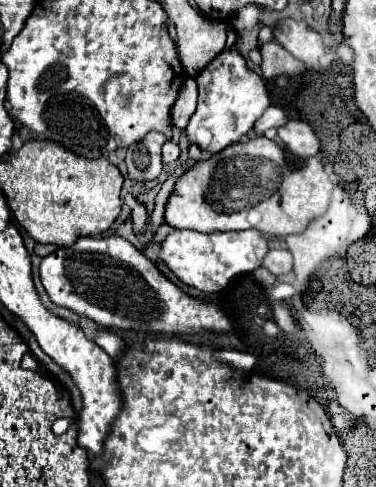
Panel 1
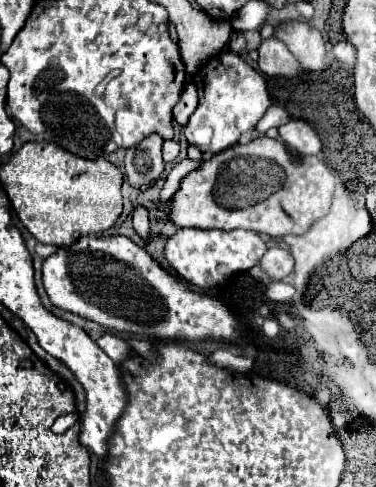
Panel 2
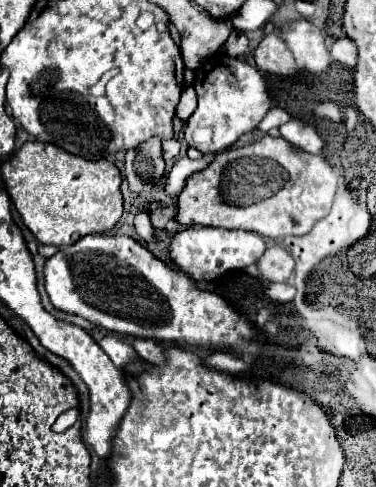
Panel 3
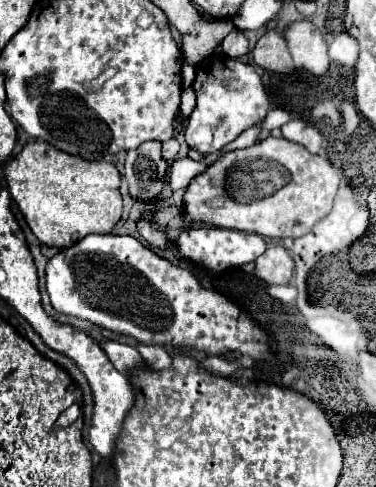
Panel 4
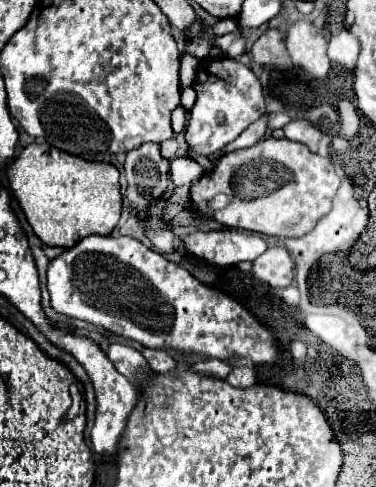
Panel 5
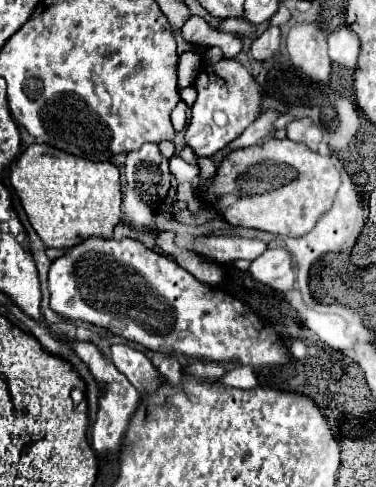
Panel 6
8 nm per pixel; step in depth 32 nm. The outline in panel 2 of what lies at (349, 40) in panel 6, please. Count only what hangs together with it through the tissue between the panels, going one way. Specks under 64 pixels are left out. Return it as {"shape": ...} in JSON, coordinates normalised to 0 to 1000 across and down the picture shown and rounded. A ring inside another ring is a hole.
{"shape":[[[904,82],[883,94],[883,115],[888,123],[899,123],[910,136],[941,136],[947,127],[947,99],[936,99],[931,86]]]}

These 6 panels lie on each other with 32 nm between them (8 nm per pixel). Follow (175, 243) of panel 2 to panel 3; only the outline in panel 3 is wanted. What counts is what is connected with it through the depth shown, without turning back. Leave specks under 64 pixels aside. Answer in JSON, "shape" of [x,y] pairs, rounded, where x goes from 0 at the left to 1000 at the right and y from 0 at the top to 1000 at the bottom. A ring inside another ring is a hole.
{"shape":[[[489,468],[452,497],[452,526],[468,546],[500,559],[521,579],[569,575],[612,554],[638,554],[676,542],[707,513],[707,497],[681,476],[596,472],[596,468]]]}

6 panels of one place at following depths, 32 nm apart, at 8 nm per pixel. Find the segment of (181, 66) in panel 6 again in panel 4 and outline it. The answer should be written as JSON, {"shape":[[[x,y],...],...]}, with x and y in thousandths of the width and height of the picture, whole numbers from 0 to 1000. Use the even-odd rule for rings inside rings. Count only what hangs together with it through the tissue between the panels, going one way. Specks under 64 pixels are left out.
{"shape":[[[489,123],[489,127],[484,127],[484,177],[511,177],[516,160],[521,160],[521,140],[516,140],[516,131],[505,131],[500,123]]]}

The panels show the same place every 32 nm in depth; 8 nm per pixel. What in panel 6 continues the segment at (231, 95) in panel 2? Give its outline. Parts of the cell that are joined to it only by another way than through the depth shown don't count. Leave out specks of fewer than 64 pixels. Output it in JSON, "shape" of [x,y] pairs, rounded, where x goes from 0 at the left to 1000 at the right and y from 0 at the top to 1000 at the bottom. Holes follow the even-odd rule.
{"shape":[[[590,119],[580,131],[537,131],[527,160],[516,168],[527,201],[511,218],[511,242],[495,267],[495,296],[521,312],[521,320],[569,320],[601,296],[628,287],[691,234],[691,193],[676,156],[622,119]]]}

